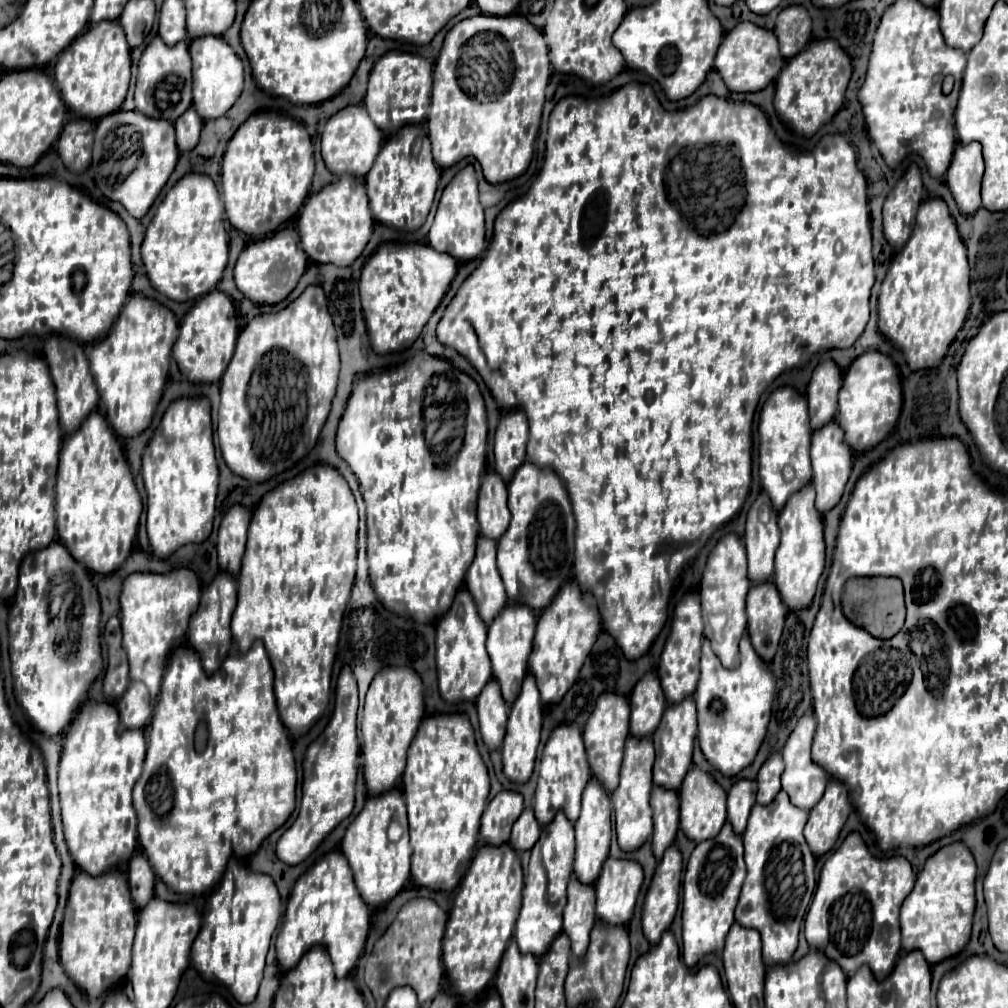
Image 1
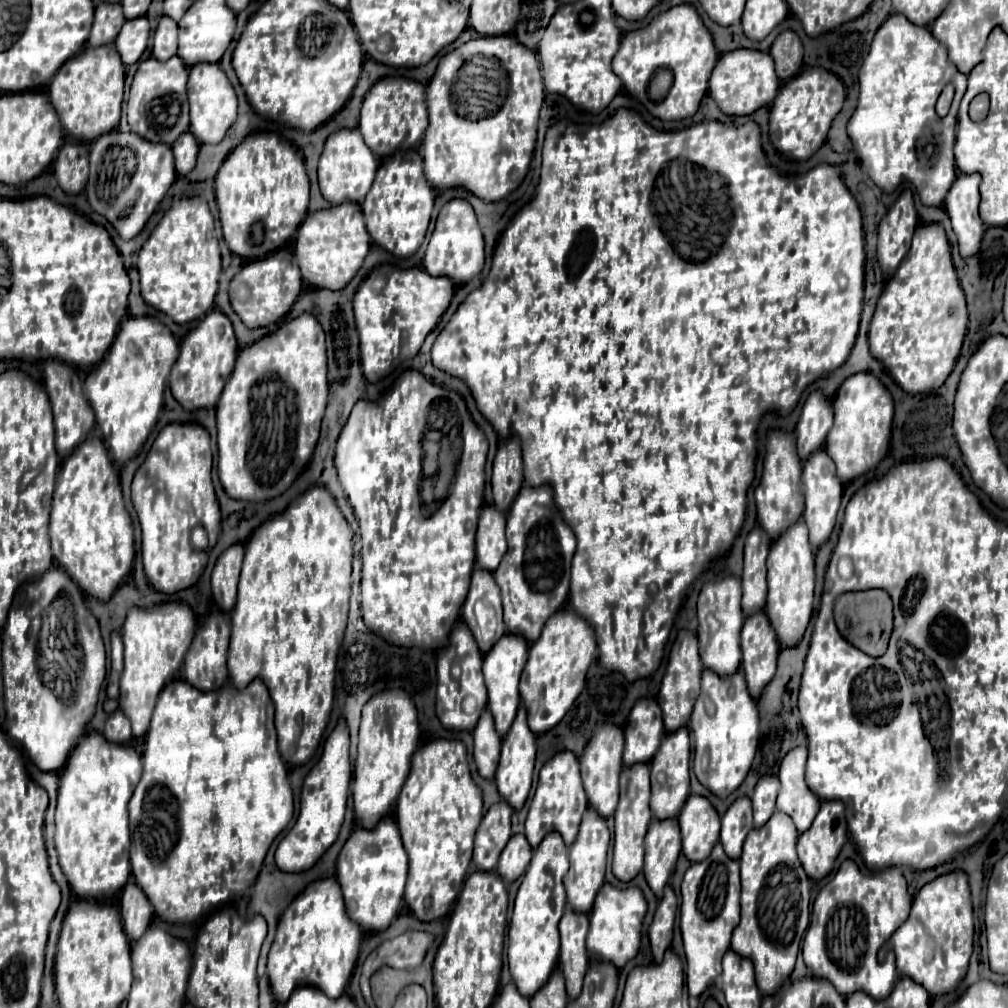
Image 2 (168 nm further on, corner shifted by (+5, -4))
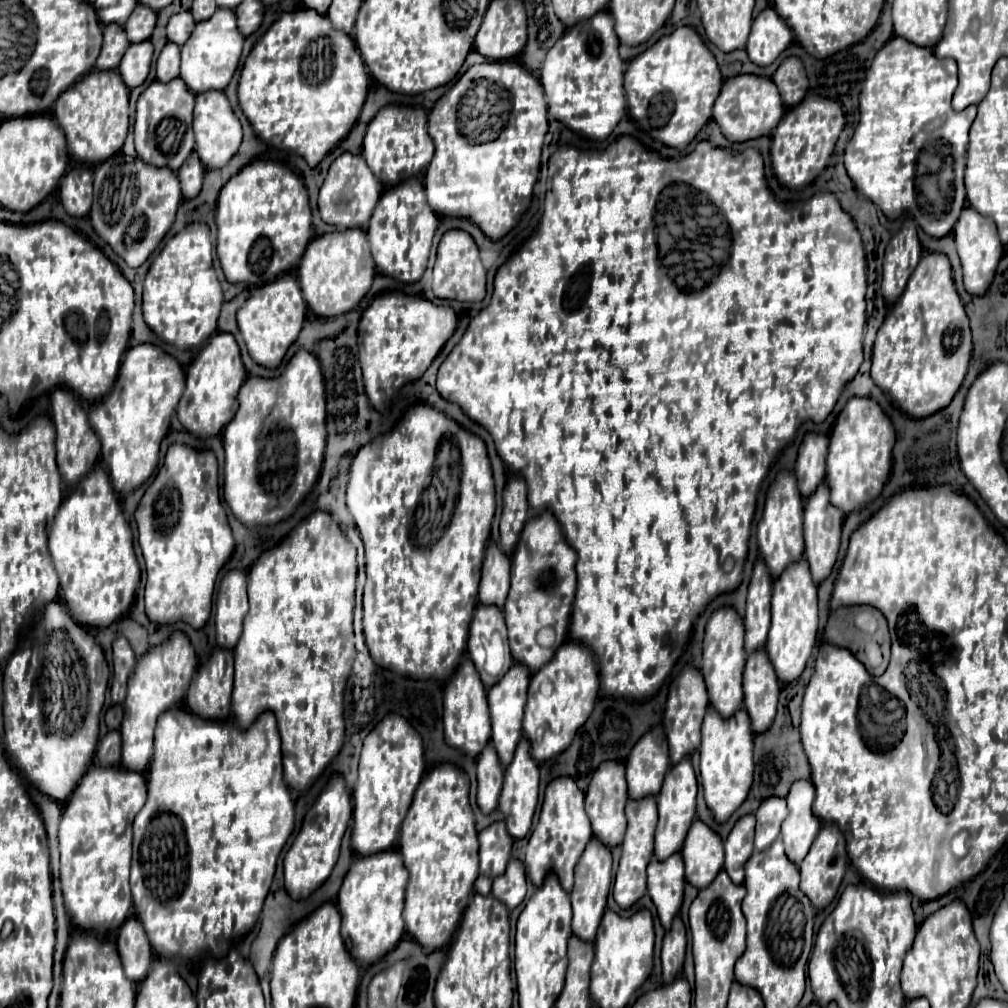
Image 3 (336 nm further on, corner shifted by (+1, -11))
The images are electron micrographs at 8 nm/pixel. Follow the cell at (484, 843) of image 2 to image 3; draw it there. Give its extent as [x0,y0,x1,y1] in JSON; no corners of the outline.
[474,821,514,895]

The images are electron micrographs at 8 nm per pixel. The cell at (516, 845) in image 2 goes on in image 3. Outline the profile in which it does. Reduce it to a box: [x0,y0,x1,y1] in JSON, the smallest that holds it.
[492,859,528,909]

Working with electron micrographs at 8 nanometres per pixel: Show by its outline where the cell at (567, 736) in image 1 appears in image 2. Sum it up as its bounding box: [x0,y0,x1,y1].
[526,754,588,850]

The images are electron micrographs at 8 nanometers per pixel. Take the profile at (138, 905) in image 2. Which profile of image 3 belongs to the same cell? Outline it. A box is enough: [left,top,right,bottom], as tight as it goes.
[116,917,154,983]

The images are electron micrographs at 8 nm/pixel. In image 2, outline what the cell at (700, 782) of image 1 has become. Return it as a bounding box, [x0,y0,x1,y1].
[678,796,720,862]

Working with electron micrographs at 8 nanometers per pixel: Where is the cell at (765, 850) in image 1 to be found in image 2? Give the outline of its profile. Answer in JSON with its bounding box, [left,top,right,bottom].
[732,814,810,996]

